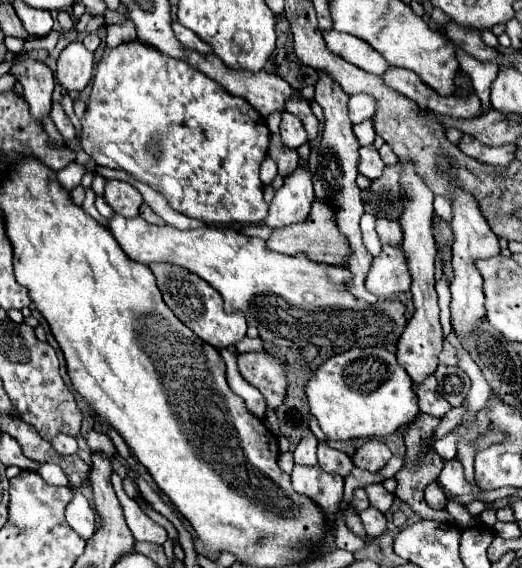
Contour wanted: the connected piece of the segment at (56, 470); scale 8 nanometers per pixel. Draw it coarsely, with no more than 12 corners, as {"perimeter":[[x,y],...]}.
{"perimeter":[[53,464],[37,472],[47,484],[67,486],[67,476]]}

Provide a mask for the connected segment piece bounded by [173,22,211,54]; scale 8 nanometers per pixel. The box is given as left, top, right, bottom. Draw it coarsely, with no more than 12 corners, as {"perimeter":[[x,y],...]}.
{"perimeter":[[173,22],[173,32],[185,48],[211,54],[211,46],[195,32]]}

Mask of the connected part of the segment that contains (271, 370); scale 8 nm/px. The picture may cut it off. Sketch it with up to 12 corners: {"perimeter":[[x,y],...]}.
{"perimeter":[[267,350],[237,356],[239,374],[263,394],[267,408],[283,402],[285,366]]}

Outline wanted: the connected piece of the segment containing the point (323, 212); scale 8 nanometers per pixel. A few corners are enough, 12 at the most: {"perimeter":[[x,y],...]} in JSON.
{"perimeter":[[313,202],[305,222],[273,230],[267,246],[341,266],[351,256],[335,208]]}

